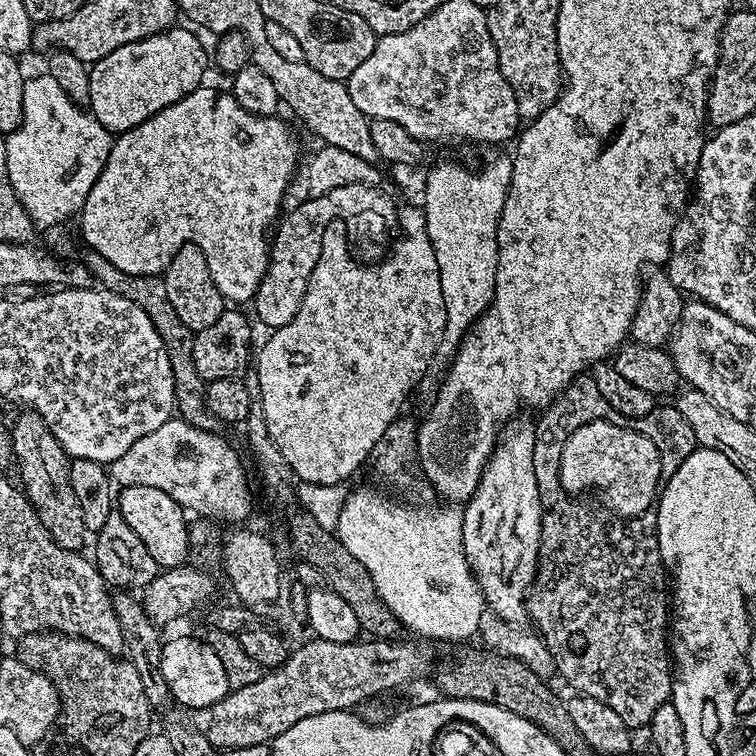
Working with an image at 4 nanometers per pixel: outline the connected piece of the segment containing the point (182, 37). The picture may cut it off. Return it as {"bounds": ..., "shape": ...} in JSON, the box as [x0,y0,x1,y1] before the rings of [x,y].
{"bounds":[87,26,210,134],"shape":[[[173,26],[167,32],[118,46],[118,50],[91,65],[87,107],[103,128],[113,134],[129,132],[134,126],[146,122],[166,106],[201,87],[203,80],[200,79],[208,64],[210,68],[209,53],[204,53],[204,44],[191,27],[180,27]]]}

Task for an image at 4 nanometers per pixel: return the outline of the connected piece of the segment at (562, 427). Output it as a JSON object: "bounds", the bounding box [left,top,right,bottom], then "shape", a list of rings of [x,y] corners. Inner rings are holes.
{"bounds":[526,374,680,730],"shape":[[[581,374],[571,381],[553,400],[548,407],[539,415],[541,416],[535,421],[533,432],[535,434],[534,440],[534,476],[538,481],[538,488],[540,500],[545,507],[542,522],[542,542],[540,543],[540,556],[539,566],[536,570],[536,582],[532,585],[530,591],[526,596],[526,612],[533,620],[535,631],[543,636],[546,646],[550,650],[550,654],[556,659],[556,672],[562,674],[565,672],[564,680],[572,687],[573,693],[589,696],[590,698],[598,698],[598,702],[606,702],[606,706],[610,706],[610,710],[615,710],[618,713],[618,718],[622,718],[622,722],[626,722],[629,728],[633,730],[643,729],[650,722],[650,718],[654,718],[654,710],[658,710],[658,706],[669,703],[672,694],[672,682],[674,679],[674,668],[670,663],[670,582],[667,575],[667,569],[664,563],[661,562],[661,554],[657,551],[658,538],[656,537],[656,510],[655,507],[647,508],[644,515],[635,521],[636,524],[632,528],[632,532],[628,532],[624,536],[624,532],[620,528],[609,528],[606,521],[599,516],[598,513],[588,508],[578,508],[573,500],[562,488],[561,480],[559,478],[561,452],[564,443],[568,440],[570,435],[574,434],[578,428],[592,422],[592,421],[608,421],[620,427],[628,427],[646,438],[650,438],[652,443],[658,448],[659,455],[659,477],[660,483],[668,483],[670,478],[674,476],[676,469],[672,468],[672,472],[664,472],[664,452],[668,452],[668,456],[680,456],[680,448],[676,448],[676,444],[680,444],[680,432],[676,432],[676,428],[672,428],[672,424],[664,424],[664,428],[660,428],[660,420],[664,420],[664,416],[668,416],[668,412],[673,412],[675,405],[672,404],[658,404],[652,408],[650,414],[643,415],[638,419],[625,419],[624,416],[618,414],[610,402],[602,397],[599,393],[598,384],[590,374]],[[631,548],[646,548],[643,552],[633,554]]]}

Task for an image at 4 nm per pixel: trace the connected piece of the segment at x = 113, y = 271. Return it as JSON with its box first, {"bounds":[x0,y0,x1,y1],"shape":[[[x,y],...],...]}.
{"bounds":[82,250,218,432],"shape":[[[88,250],[82,256],[82,263],[91,270],[95,283],[103,291],[113,292],[138,306],[150,322],[154,322],[154,330],[158,330],[158,338],[162,338],[162,346],[166,346],[166,358],[170,358],[170,370],[174,374],[174,398],[176,399],[176,412],[179,419],[186,421],[190,426],[201,428],[207,432],[215,432],[218,428],[218,421],[208,409],[206,402],[206,381],[198,374],[194,366],[194,338],[196,333],[178,318],[178,313],[174,310],[174,305],[170,302],[170,294],[166,294],[166,286],[160,276],[143,276],[142,274],[126,274],[118,270],[102,254]]]}

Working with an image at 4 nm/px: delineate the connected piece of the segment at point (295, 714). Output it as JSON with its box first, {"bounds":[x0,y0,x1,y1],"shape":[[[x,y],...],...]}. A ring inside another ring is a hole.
{"bounds":[190,638,428,750],"shape":[[[315,638],[309,639],[309,644],[304,644],[300,649],[293,651],[289,655],[288,661],[280,668],[273,668],[265,671],[258,682],[254,682],[254,686],[242,686],[242,690],[231,690],[228,695],[223,696],[214,706],[206,706],[205,708],[195,709],[191,713],[190,723],[193,728],[198,730],[198,734],[202,734],[202,738],[206,738],[206,742],[210,742],[218,750],[227,750],[229,748],[241,748],[242,746],[258,746],[259,744],[271,745],[272,741],[278,738],[278,734],[286,734],[286,730],[290,730],[290,726],[294,726],[294,722],[302,722],[302,718],[314,718],[314,714],[326,714],[327,712],[342,712],[345,710],[355,709],[355,704],[360,704],[363,700],[368,700],[371,696],[376,696],[379,692],[388,692],[391,688],[396,688],[399,684],[404,684],[407,680],[412,680],[415,676],[420,676],[428,668],[428,660],[422,653],[416,652],[416,648],[412,644],[392,644],[388,638],[357,638],[354,643],[346,642],[326,642]]]}

